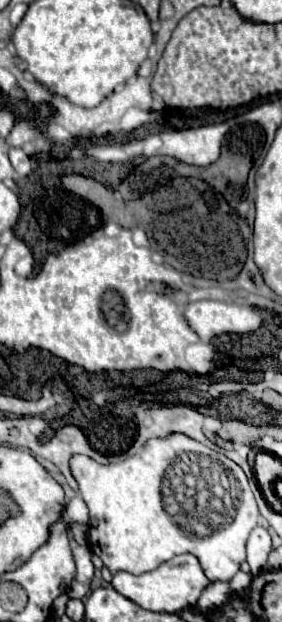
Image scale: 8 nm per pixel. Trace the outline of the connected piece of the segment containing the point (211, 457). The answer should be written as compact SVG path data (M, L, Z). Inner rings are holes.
M173 433L173 437L167 437L167 439L153 439L153 441L149 441L149 445L145 445L145 449L143 449L141 453L133 455L129 461L123 461L121 465L108 465L112 462L112 458L116 458L115 455L106 456L97 451L95 451L95 453L97 453L97 457L101 455L101 457L109 459L109 463L100 463L103 465L97 465L95 461L89 461L89 457L85 457L85 455L75 455L75 457L71 459L71 471L73 471L73 477L75 477L77 483L79 483L81 497L83 497L83 501L85 501L85 505L89 507L89 517L91 517L91 519L89 519L89 535L87 535L89 549L91 549L95 555L101 557L101 561L105 563L105 567L107 567L113 575L115 575L117 571L127 571L127 573L133 573L133 575L141 575L141 573L147 573L147 571L157 569L163 561L169 561L169 559L175 557L175 555L191 553L191 555L195 555L195 557L199 559L199 563L201 563L201 567L203 567L203 571L205 571L205 575L207 575L209 579L215 579L215 581L231 581L231 577L239 571L239 565L245 561L245 541L249 539L249 533L253 531L253 527L263 527L260 520L265 519L262 513L259 512L256 498L250 485L251 479L249 479L250 476L247 474L247 471L243 473L231 459L223 457L221 453L211 451L209 447L205 447L205 445L201 445L201 443L197 443L197 441L193 441L193 439L189 439L189 437L181 437L181 435L177 435L177 433Z

